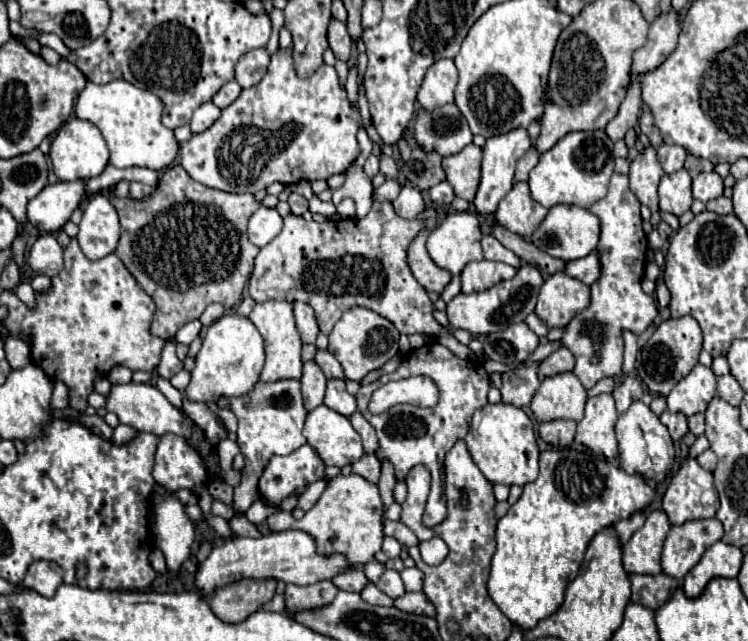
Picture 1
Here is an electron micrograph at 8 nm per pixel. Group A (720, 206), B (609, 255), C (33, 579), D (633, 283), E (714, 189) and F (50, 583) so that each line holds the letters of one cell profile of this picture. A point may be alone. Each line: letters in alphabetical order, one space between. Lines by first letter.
A
B D
C F
E

